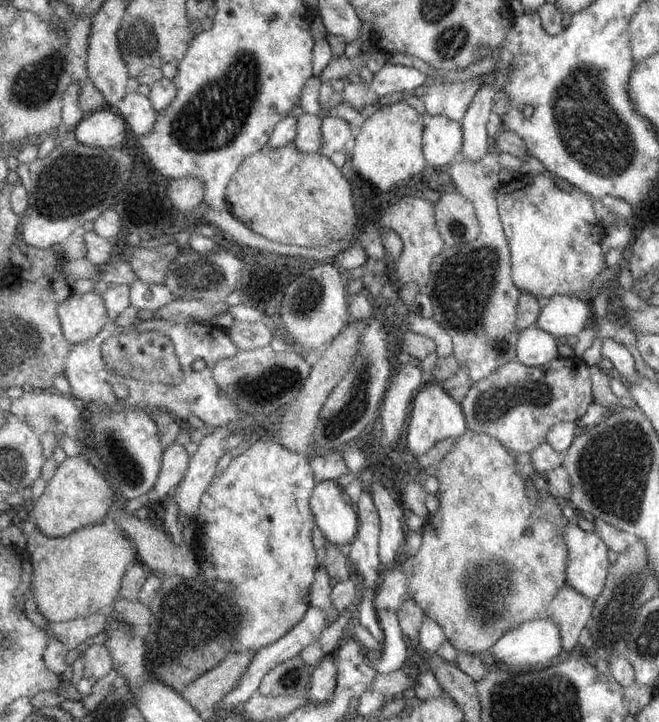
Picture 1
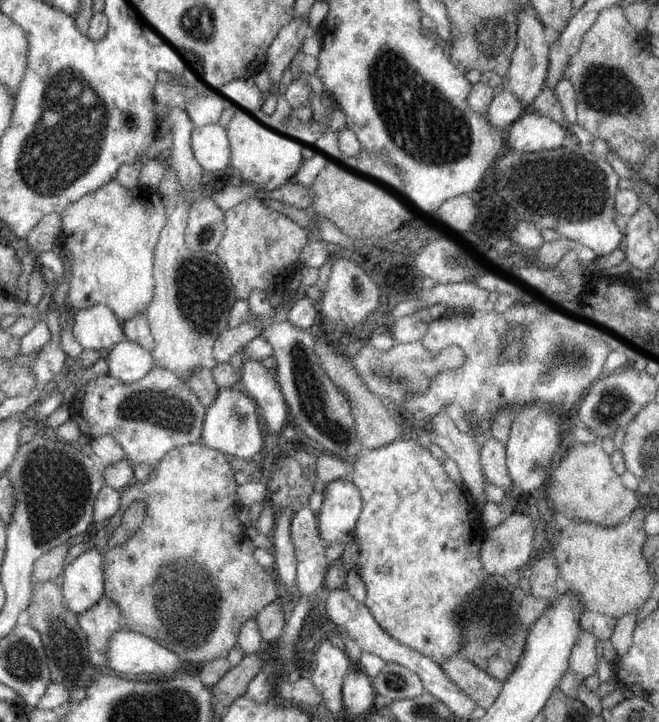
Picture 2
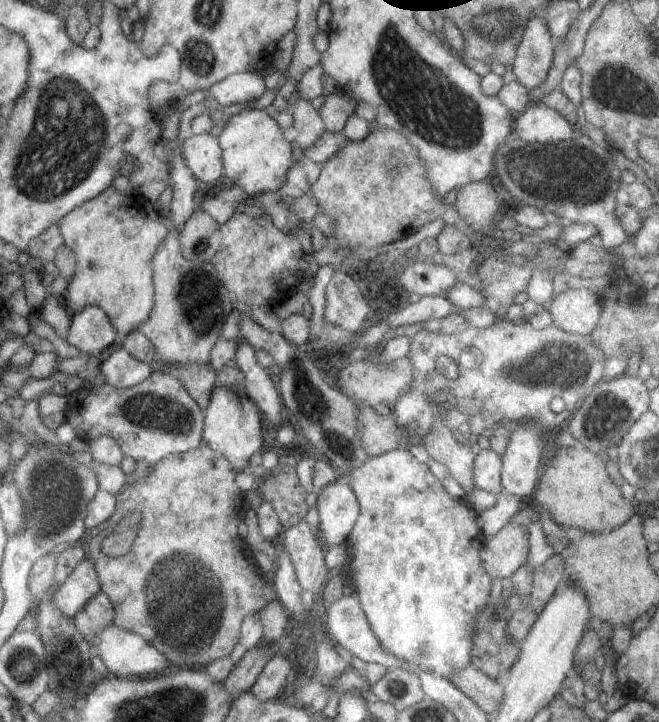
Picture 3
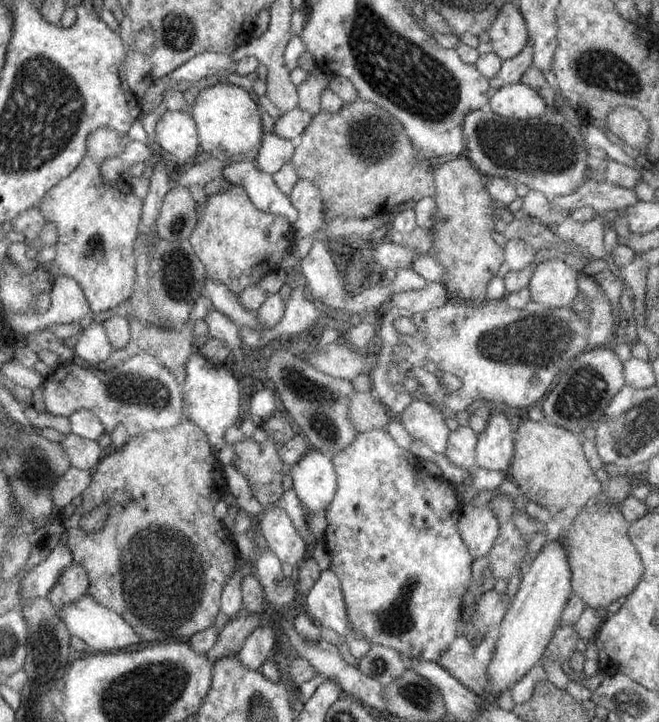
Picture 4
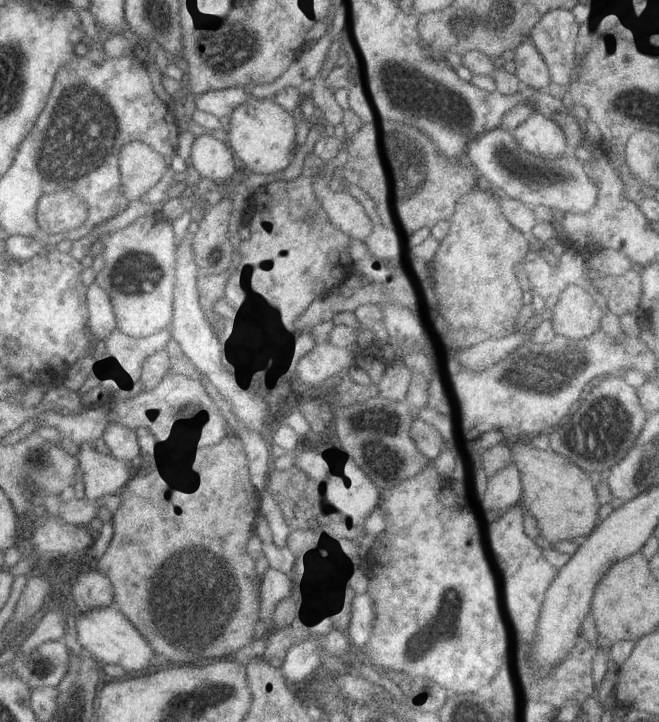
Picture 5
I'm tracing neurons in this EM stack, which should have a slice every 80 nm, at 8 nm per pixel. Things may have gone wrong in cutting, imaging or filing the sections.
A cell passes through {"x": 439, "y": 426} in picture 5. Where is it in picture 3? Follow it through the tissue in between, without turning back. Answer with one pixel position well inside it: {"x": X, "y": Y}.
{"x": 440, "y": 443}

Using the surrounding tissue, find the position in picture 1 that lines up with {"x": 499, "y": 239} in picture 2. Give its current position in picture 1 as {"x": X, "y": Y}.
{"x": 138, "y": 226}

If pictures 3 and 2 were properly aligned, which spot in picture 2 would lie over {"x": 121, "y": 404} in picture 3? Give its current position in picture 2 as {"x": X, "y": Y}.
{"x": 125, "y": 399}

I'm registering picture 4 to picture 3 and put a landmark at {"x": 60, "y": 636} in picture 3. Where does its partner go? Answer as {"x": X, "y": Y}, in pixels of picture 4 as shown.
{"x": 36, "y": 613}

